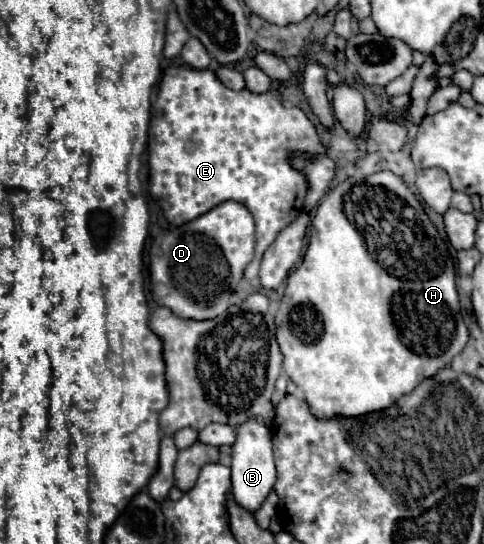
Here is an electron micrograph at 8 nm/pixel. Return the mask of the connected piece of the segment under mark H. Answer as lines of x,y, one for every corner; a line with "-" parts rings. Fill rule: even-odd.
398,175
376,177
376,185
384,185
384,189
366,185
364,179
352,185
352,179
348,179
334,187
318,205
304,261
288,277
276,313
276,339
284,353
284,373
302,389
304,401
308,401
310,413
318,421
328,421
328,417
360,417
396,405
420,381
434,377
450,365
468,341
454,283
454,263
446,243
-
358,185
366,187
366,191
356,195
356,221
352,223
364,225
364,237
344,215
344,209
348,209
344,195
348,195
348,189
352,193

